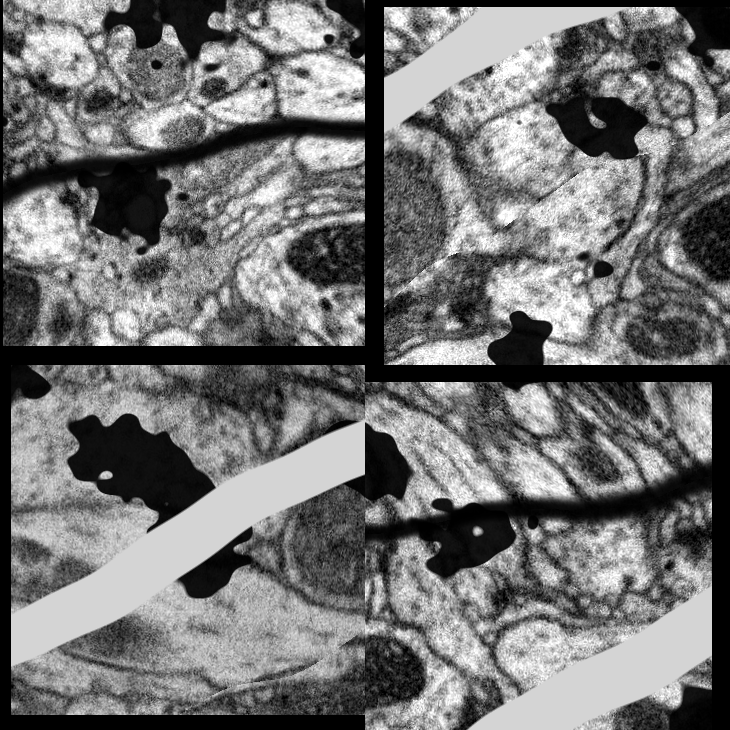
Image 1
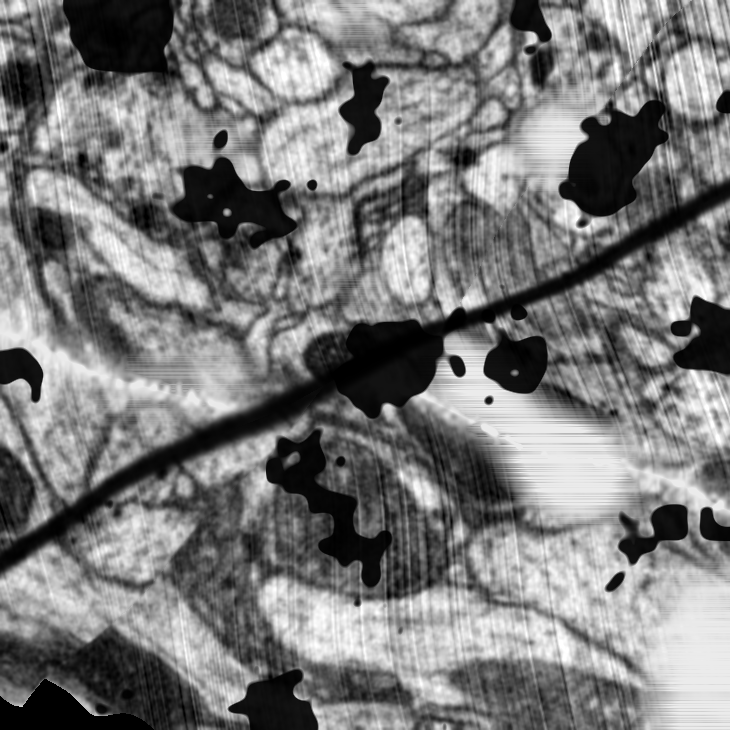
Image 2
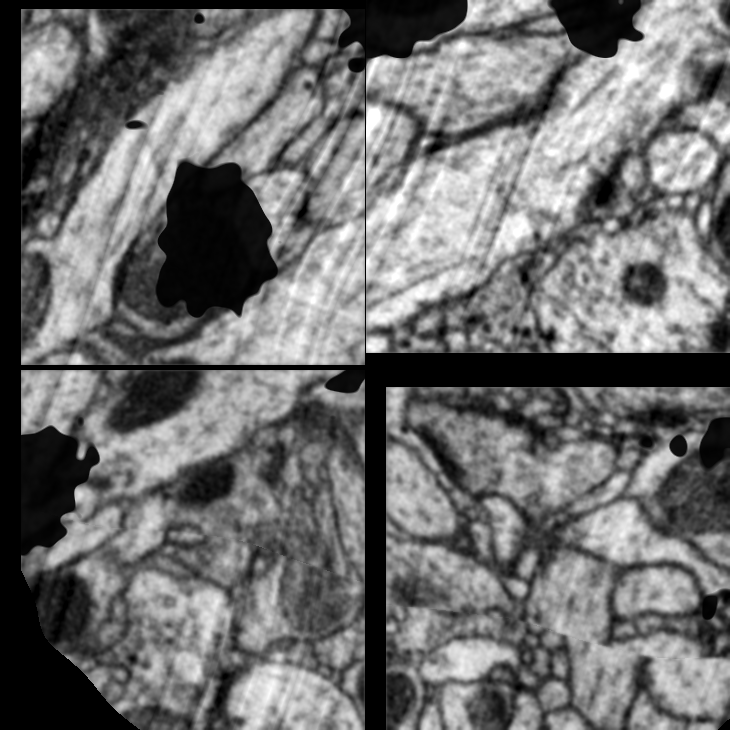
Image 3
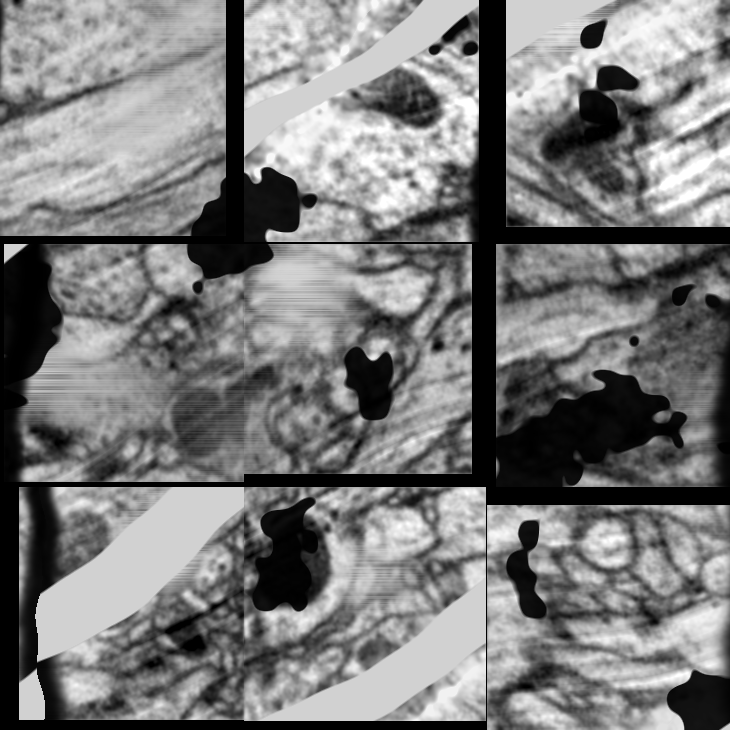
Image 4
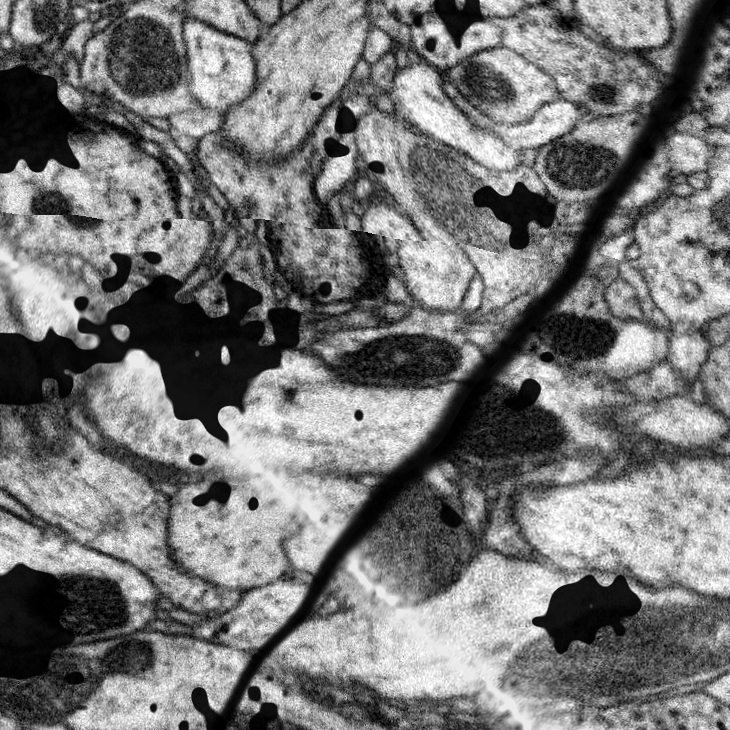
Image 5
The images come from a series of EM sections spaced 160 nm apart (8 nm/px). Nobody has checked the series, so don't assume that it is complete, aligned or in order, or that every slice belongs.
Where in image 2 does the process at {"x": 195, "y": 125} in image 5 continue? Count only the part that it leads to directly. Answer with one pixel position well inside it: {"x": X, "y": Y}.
{"x": 241, "y": 85}

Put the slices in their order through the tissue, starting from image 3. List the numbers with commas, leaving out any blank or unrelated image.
3, 5, 2, 1, 4

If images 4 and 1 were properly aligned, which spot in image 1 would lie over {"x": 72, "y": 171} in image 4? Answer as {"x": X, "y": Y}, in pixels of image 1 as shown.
{"x": 184, "y": 633}

